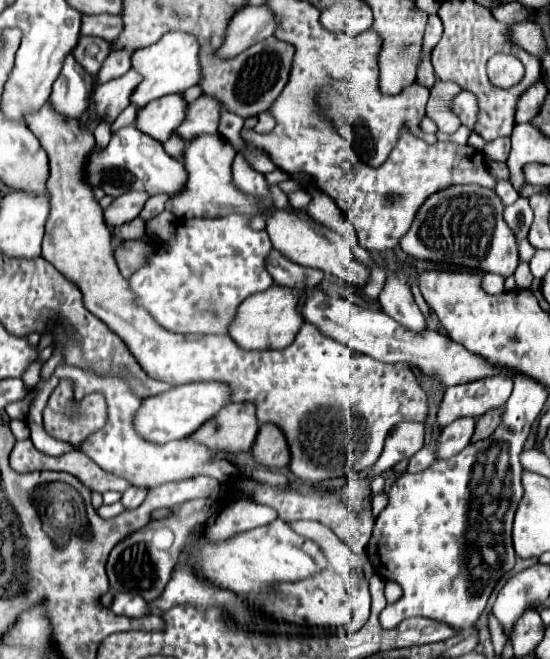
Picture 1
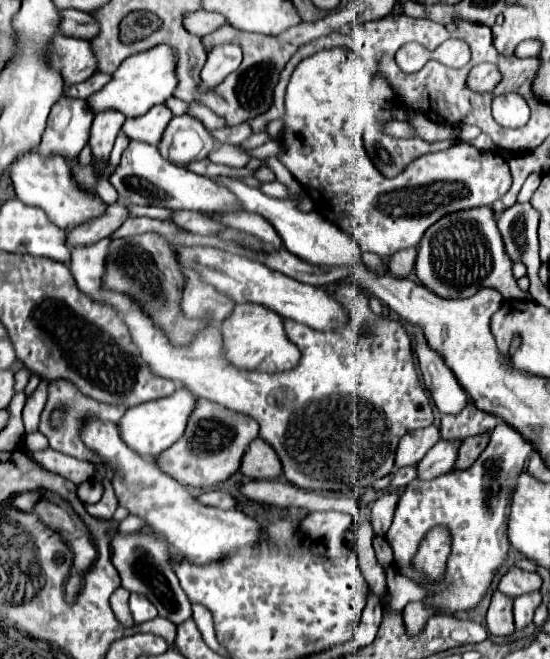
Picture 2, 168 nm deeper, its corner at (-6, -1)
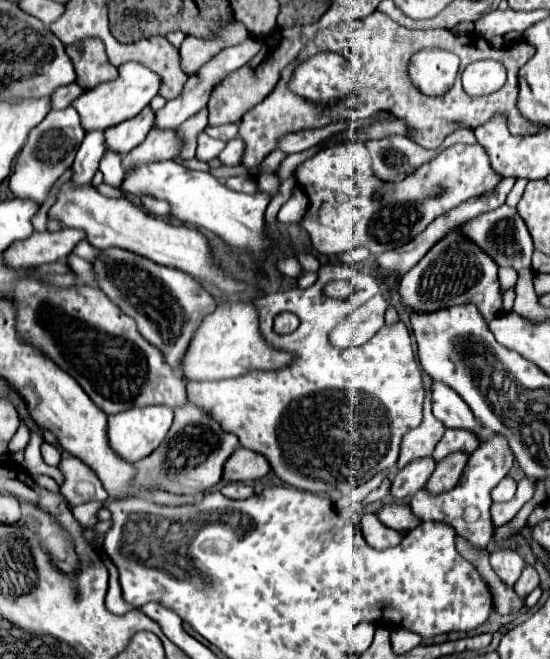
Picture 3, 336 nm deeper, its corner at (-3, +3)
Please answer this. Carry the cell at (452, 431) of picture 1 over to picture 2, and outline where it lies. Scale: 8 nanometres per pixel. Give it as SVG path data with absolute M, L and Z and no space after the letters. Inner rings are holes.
M439 440L425 458L417 464L417 478L421 480L433 480L445 472L449 472L457 460L457 450L461 442L457 440Z

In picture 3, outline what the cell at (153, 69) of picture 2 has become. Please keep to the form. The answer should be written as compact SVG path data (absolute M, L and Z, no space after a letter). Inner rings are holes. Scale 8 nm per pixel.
M126 62L118 68L118 78L112 82L102 82L96 88L86 90L82 96L78 96L78 100L74 100L74 108L78 110L80 118L82 118L82 128L86 132L90 130L106 130L110 126L116 126L128 118L134 118L136 114L142 112L144 106L150 104L150 100L158 94L162 84L162 78L152 72L150 68L146 68L140 62Z

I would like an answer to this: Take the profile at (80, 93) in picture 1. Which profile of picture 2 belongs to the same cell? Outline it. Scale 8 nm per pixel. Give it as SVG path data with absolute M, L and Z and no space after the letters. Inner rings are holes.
M63 98L53 106L47 128L43 132L37 152L41 156L63 156L67 162L75 160L89 140L93 112L85 100Z

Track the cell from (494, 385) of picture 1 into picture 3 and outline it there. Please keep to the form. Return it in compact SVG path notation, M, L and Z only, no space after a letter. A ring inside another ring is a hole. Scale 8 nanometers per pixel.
M446 428L446 432L444 432L442 440L436 444L432 456L436 462L440 462L444 456L458 452L458 450L472 454L478 446L480 446L480 440L478 440L478 436L474 436L474 432L460 430L460 428Z

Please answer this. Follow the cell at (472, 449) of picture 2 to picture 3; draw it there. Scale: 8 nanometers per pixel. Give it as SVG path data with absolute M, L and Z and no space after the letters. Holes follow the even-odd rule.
M452 452L450 456L446 456L444 460L440 460L436 464L436 470L426 484L426 490L434 492L434 494L442 494L442 492L454 488L454 484L460 480L460 474L466 464L468 464L466 452Z

